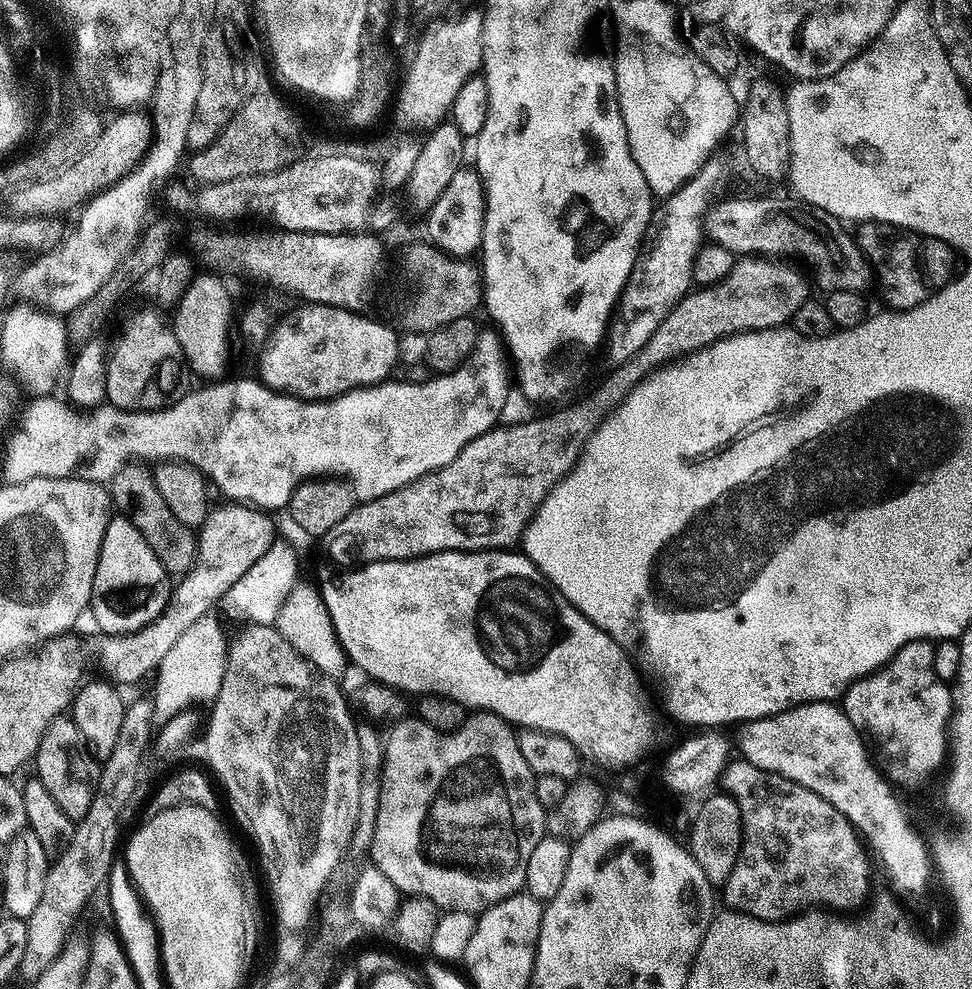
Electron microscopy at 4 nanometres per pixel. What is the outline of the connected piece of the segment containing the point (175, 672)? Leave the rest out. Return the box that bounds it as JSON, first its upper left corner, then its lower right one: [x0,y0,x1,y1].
[151,614,228,722]

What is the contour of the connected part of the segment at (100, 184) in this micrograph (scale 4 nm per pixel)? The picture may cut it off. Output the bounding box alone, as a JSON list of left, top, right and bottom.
[15,110,152,217]

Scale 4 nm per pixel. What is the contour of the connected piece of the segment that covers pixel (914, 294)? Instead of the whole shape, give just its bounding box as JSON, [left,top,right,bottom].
[855,220,953,309]

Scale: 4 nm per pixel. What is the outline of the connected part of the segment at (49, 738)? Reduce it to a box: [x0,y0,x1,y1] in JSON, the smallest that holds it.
[34,715,100,822]

